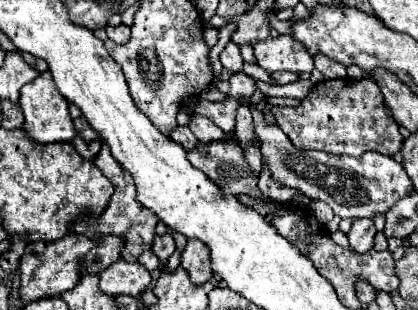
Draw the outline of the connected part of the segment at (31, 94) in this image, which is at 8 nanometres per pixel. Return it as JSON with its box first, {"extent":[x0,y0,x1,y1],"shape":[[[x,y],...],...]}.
{"extent":[20,72,76,144],"shape":[[[44,72],[36,80],[32,80],[28,86],[20,92],[20,106],[24,112],[24,130],[32,136],[32,140],[48,144],[48,142],[70,142],[76,136],[70,112],[68,112],[68,100],[56,92],[56,84],[52,84],[52,74]]]}

